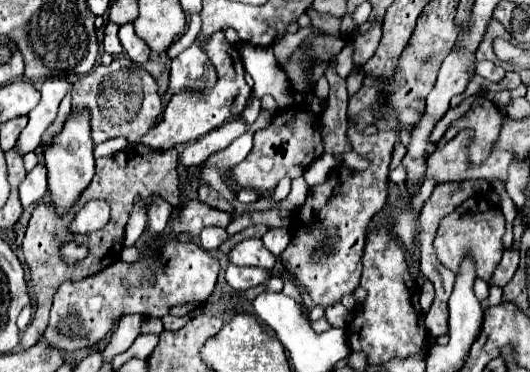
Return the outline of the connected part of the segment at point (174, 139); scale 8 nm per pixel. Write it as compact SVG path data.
M217 31L215 35L211 35L207 39L201 39L199 45L203 47L203 51L207 53L207 57L211 59L211 63L217 69L219 79L217 79L215 89L211 89L207 95L203 95L203 93L175 95L169 101L169 105L165 107L159 125L153 127L145 135L145 145L167 145L167 149L171 149L171 147L183 145L187 141L197 141L199 137L207 135L215 127L223 125L225 121L241 115L243 107L249 103L251 87L245 83L245 69L243 69L241 57L239 57L237 49L225 39L223 31Z

